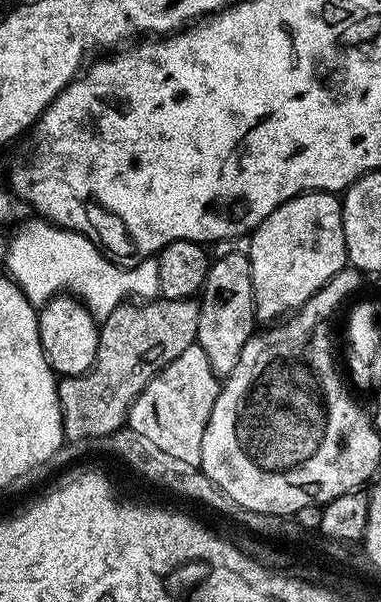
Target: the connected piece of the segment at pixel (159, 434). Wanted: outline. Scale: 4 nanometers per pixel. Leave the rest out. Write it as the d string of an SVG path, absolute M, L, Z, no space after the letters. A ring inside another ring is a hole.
M196 341L185 349L185 353L181 353L181 357L159 368L157 374L151 376L149 385L131 403L126 426L153 441L153 445L169 453L169 457L198 465L201 461L201 441L220 388L220 376L213 373L213 365L209 365L205 349L201 349Z

